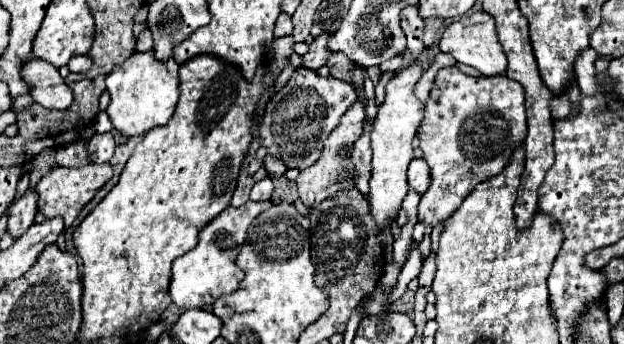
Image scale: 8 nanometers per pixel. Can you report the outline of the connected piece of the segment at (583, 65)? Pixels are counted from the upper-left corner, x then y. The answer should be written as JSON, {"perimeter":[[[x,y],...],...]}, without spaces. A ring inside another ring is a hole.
{"perimeter":[[[587,48],[579,54],[579,60],[575,60],[575,76],[577,84],[583,94],[595,94],[597,90],[597,78],[595,78],[595,60],[599,54],[593,48]]]}

